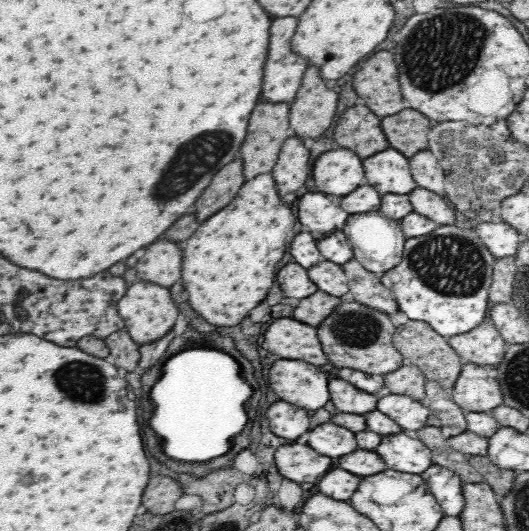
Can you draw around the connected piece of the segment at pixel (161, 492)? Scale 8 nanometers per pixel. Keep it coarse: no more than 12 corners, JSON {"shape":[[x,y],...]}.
{"shape":[[166,476],[150,478],[142,504],[152,514],[168,514],[182,496]]}

